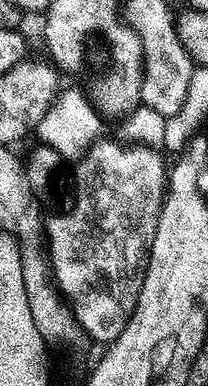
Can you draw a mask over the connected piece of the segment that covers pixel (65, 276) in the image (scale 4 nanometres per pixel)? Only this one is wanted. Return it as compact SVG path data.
M96 141L75 164L76 200L60 219L64 239L50 243L50 267L55 282L85 336L97 339L101 345L114 342L126 329L128 318L136 304L140 280L148 261L148 252L158 225L160 209L166 194L166 167L159 150L141 145L123 145Z

